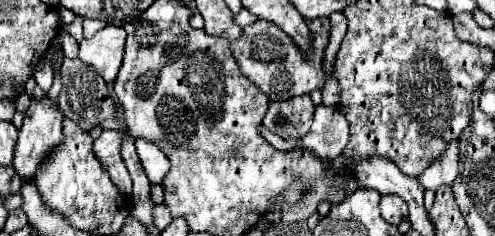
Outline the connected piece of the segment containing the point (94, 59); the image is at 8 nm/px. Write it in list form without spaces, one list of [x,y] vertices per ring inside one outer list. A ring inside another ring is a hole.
[[[106,25],[94,37],[80,41],[80,61],[94,67],[102,79],[112,85],[124,57],[126,31],[116,25]]]

